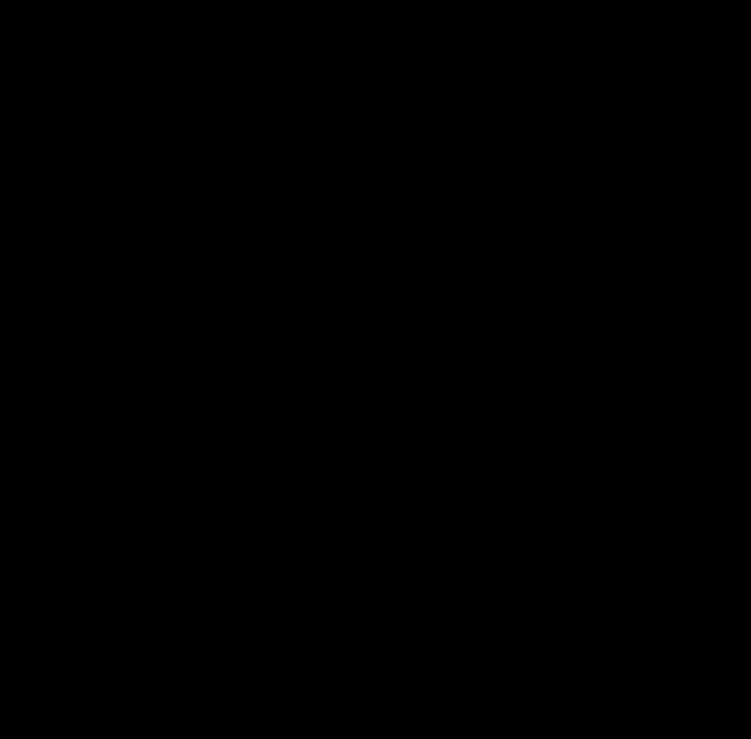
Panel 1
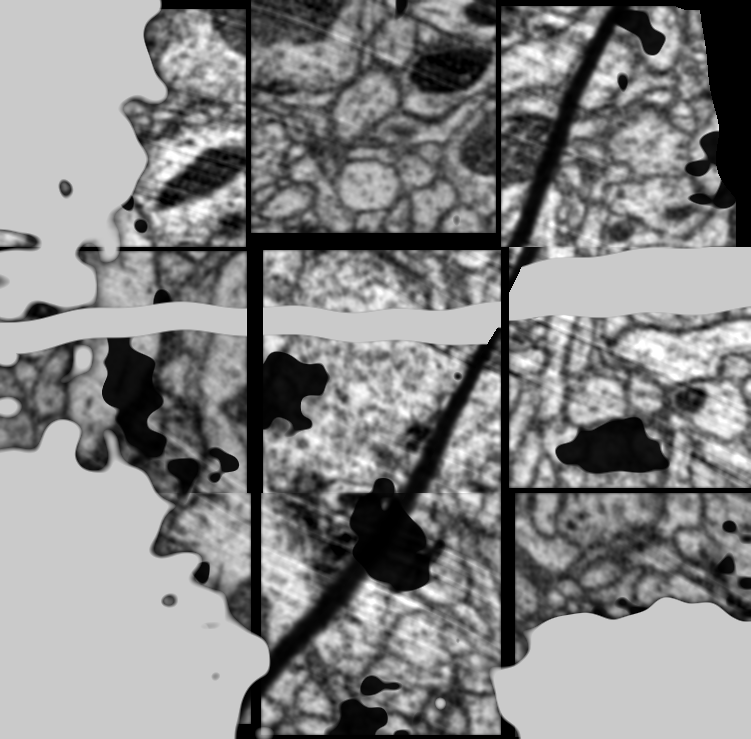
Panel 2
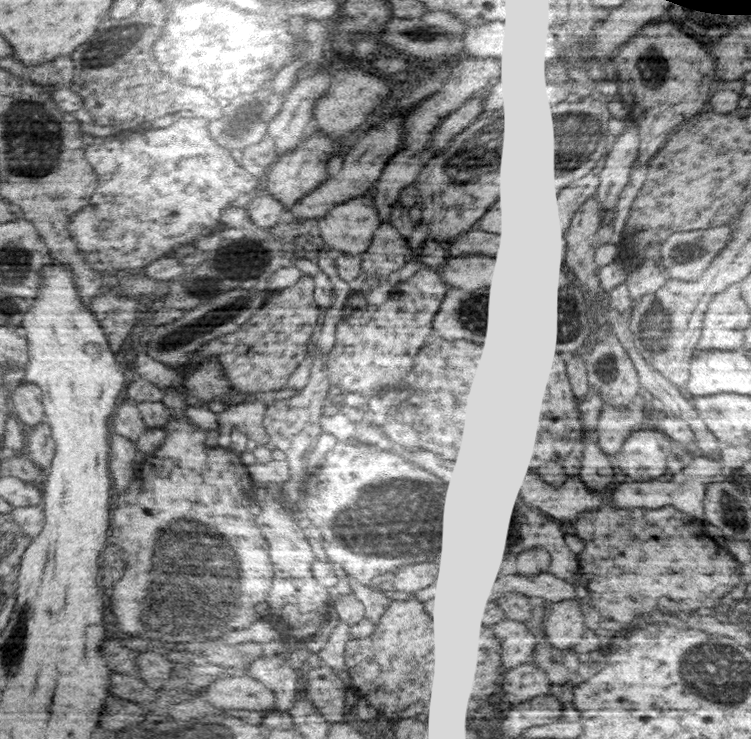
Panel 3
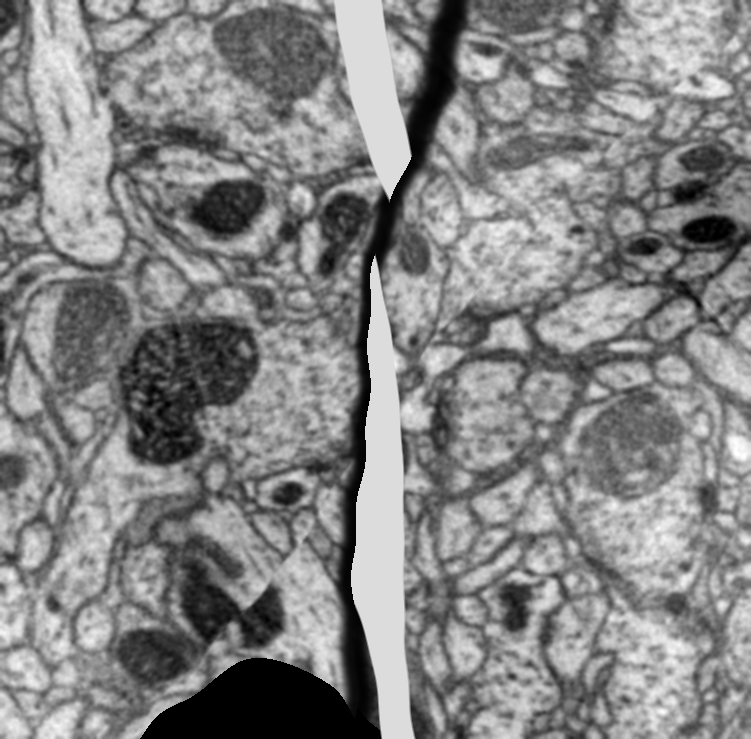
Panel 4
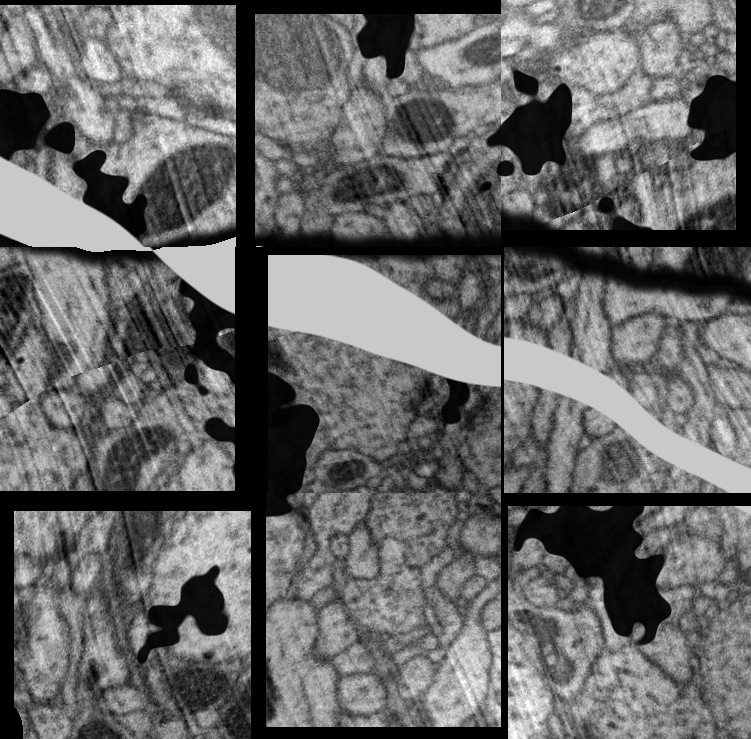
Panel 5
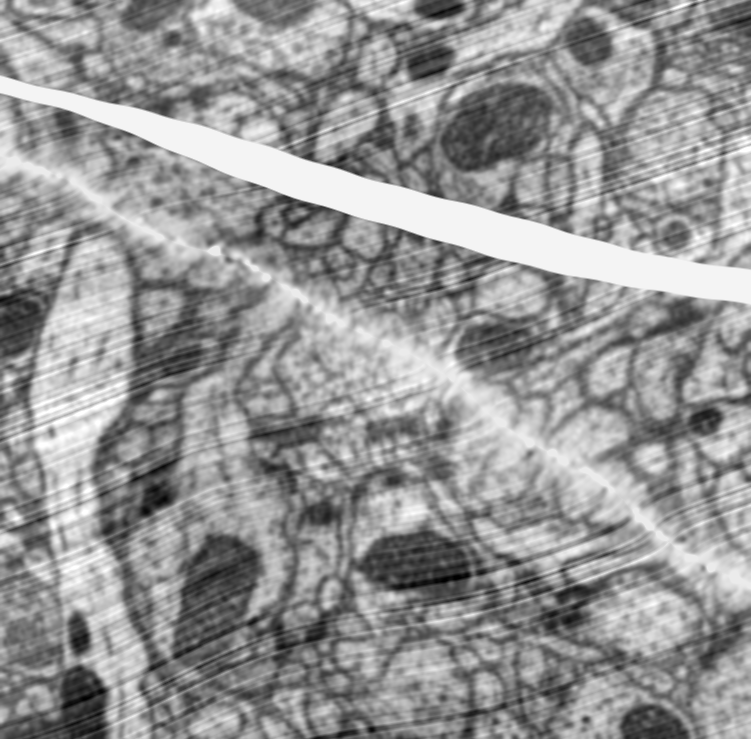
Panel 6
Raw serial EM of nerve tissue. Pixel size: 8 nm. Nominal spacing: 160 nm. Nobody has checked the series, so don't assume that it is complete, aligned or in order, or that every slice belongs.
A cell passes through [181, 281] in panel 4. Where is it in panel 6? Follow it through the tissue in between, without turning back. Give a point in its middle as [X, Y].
[161, 304]

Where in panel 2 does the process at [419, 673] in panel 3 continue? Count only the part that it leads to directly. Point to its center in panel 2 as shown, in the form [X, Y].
[420, 661]

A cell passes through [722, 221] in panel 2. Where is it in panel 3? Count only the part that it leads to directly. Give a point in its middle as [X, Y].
[727, 315]

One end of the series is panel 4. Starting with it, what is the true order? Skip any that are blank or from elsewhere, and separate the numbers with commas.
4, 5, 2, 6, 3

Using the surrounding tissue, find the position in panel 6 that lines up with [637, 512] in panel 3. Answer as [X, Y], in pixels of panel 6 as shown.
[604, 558]

